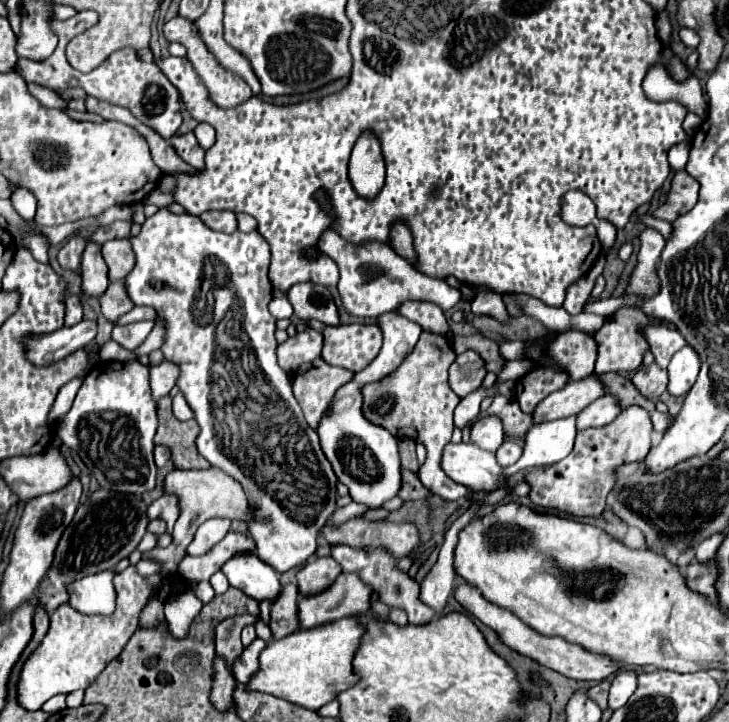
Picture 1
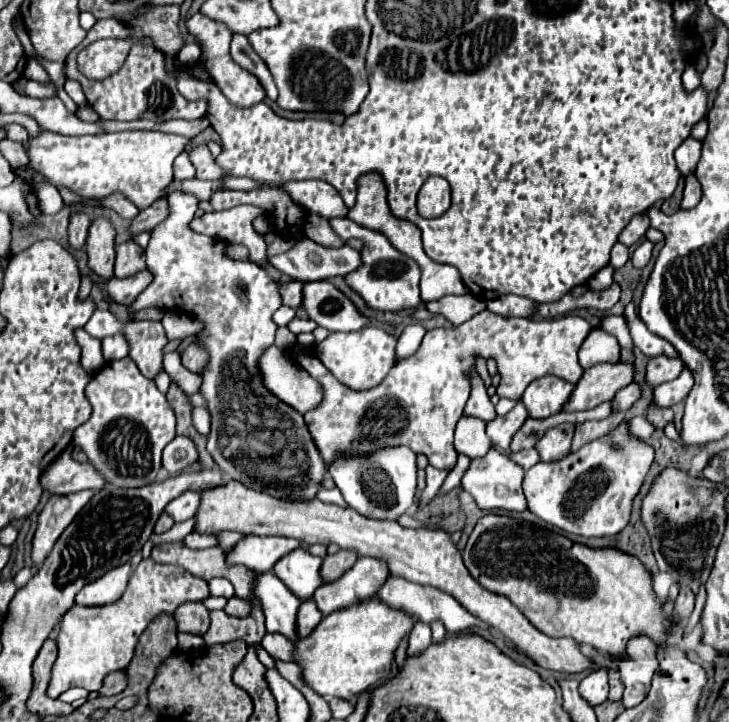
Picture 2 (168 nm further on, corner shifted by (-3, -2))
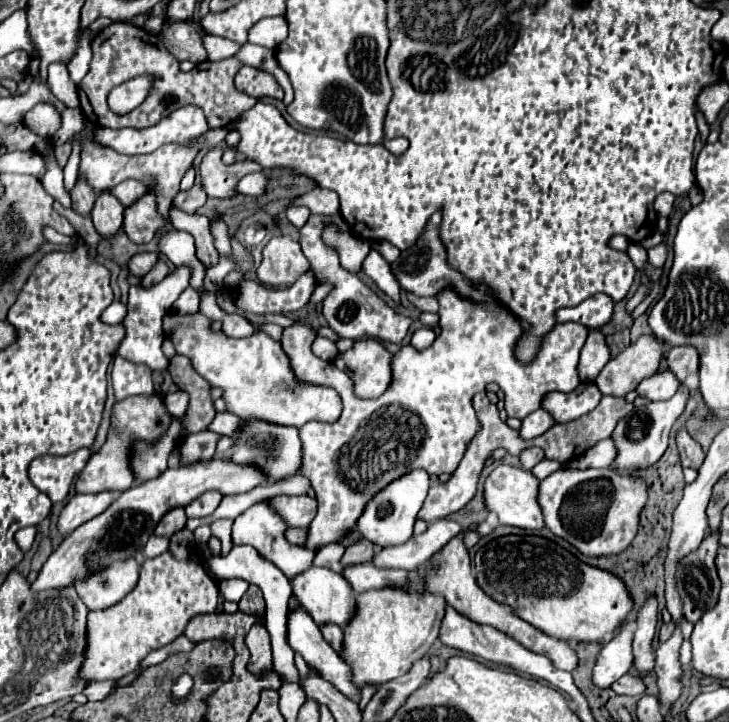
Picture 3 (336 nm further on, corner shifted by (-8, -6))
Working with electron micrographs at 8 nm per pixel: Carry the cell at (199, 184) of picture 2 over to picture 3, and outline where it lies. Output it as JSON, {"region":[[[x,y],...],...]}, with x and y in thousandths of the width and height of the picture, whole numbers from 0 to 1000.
{"region":[[[348,238],[348,241],[340,241],[335,244],[326,258],[324,258],[324,266],[326,269],[337,269],[337,271],[354,271],[359,269],[365,260],[365,247],[357,241],[357,238]]]}

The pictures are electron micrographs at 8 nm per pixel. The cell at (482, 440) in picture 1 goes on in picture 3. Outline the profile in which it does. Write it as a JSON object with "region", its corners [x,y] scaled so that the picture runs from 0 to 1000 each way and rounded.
{"region":[[[735,568],[733,573],[724,573],[716,582],[716,590],[713,590],[711,601],[719,609],[730,609],[730,607],[741,604],[743,598],[749,598],[757,587],[760,587],[760,582],[757,582],[757,576],[749,568]]]}

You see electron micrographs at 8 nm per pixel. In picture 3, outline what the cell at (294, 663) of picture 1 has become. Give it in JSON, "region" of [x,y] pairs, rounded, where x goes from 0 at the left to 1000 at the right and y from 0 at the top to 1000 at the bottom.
{"region":[[[562,792],[562,817],[524,814],[488,825],[486,856],[472,870],[466,911],[480,922],[483,945],[494,956],[499,950],[521,950],[562,928],[565,917],[584,909],[601,881],[609,853],[609,828],[584,820],[579,795]]]}

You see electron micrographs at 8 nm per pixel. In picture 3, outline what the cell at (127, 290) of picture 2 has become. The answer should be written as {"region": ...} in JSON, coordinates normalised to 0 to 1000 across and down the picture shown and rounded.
{"region":[[[217,360],[211,368],[209,368],[209,374],[192,388],[192,396],[195,399],[206,399],[206,396],[211,396],[211,393],[217,393],[219,388],[225,388],[225,382],[230,380],[230,366],[225,363],[225,360]]]}

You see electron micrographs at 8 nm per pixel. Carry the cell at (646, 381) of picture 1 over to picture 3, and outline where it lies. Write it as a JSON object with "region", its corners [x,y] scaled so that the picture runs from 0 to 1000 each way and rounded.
{"region":[[[927,479],[914,488],[916,512],[925,515],[925,521],[938,529],[947,518],[957,515],[957,488],[949,479]]]}

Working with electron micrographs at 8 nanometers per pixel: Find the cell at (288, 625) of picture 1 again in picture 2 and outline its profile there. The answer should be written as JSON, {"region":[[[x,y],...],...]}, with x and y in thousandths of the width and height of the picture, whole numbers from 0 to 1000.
{"region":[[[429,831],[416,834],[410,842],[410,850],[407,850],[407,878],[413,884],[421,884],[440,859],[443,859],[443,850],[440,850],[440,845],[435,845],[435,837]]]}

